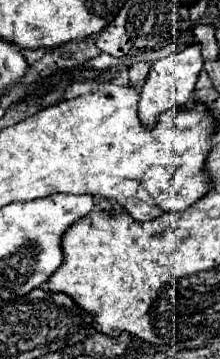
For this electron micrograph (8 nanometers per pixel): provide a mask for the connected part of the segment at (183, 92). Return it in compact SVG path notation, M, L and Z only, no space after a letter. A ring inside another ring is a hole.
M200 44L186 46L184 50L170 54L152 64L146 84L140 90L140 102L138 102L138 116L140 116L140 122L144 128L152 128L162 112L178 110L178 108L186 106L186 102L190 100L190 96L194 92L194 84L198 80L202 66L204 66L204 58L200 54Z

